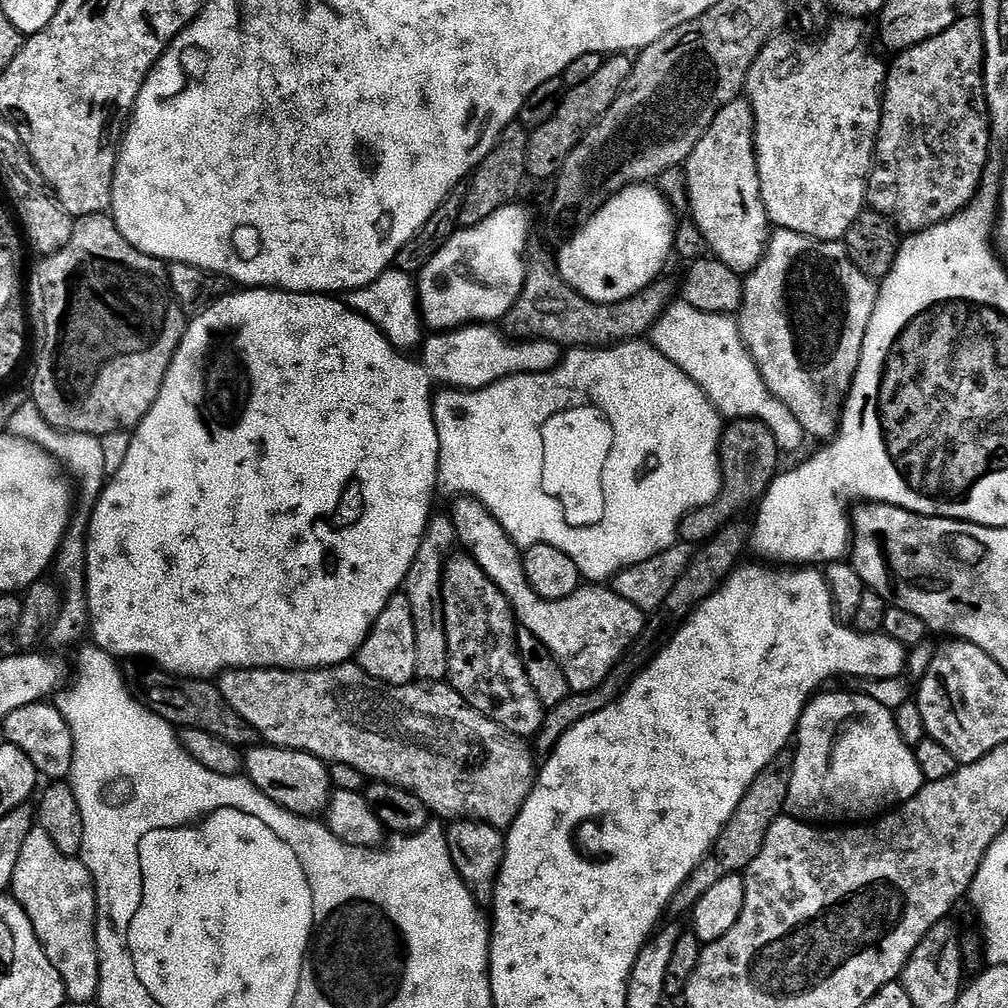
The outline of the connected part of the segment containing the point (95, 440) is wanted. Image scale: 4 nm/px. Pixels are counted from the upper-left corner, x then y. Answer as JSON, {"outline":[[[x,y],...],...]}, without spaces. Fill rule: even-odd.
{"outline":[[[32,401],[20,406],[7,420],[4,428],[9,435],[29,440],[44,448],[45,451],[51,452],[63,465],[67,466],[68,464],[82,482],[82,494],[85,502],[88,503],[88,506],[95,505],[107,485],[110,474],[110,468],[108,472],[108,456],[104,446],[105,441],[101,437],[93,434],[88,435],[85,432],[61,433],[59,429],[46,422],[44,415]]]}

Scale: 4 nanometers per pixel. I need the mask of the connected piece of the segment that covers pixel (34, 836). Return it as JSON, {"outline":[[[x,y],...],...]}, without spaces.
{"outline":[[[32,827],[26,834],[26,842],[22,842],[22,850],[18,854],[18,862],[12,875],[11,895],[26,910],[30,922],[34,926],[35,936],[39,938],[44,953],[50,958],[51,965],[59,972],[63,980],[65,997],[72,1003],[92,1001],[99,995],[99,956],[96,952],[96,889],[92,875],[83,859],[65,854],[52,841],[45,828]]]}

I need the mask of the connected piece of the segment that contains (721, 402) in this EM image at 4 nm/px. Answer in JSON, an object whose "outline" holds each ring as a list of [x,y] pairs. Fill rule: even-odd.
{"outline":[[[676,302],[661,316],[656,327],[652,329],[650,340],[653,345],[659,347],[663,356],[670,358],[695,384],[699,384],[711,395],[721,413],[729,417],[732,415],[732,418],[759,418],[771,425],[781,441],[787,442],[792,436],[792,431],[797,431],[797,421],[790,415],[789,405],[781,402],[770,391],[770,384],[764,381],[764,376],[760,373],[761,365],[750,348],[744,345],[744,336],[740,333],[739,326],[732,320],[735,319],[728,314],[703,312],[691,308],[687,302]]]}

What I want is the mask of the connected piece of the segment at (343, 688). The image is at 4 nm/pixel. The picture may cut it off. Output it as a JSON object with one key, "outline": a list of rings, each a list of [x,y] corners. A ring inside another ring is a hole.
{"outline":[[[349,662],[335,664],[332,668],[242,668],[234,672],[225,672],[219,677],[218,687],[224,696],[224,701],[241,716],[244,721],[255,730],[261,737],[264,736],[273,748],[292,748],[296,752],[308,752],[311,756],[327,762],[329,765],[345,764],[354,766],[366,778],[386,784],[396,784],[414,793],[422,802],[426,802],[429,813],[445,816],[445,821],[455,822],[458,820],[482,820],[485,824],[492,824],[495,828],[507,829],[516,820],[516,815],[522,810],[526,798],[532,792],[534,783],[534,768],[532,772],[532,752],[528,749],[529,741],[523,736],[516,736],[510,730],[506,730],[498,722],[484,716],[477,708],[471,708],[458,694],[444,682],[413,682],[393,686],[381,684],[373,680],[359,663]]]}

